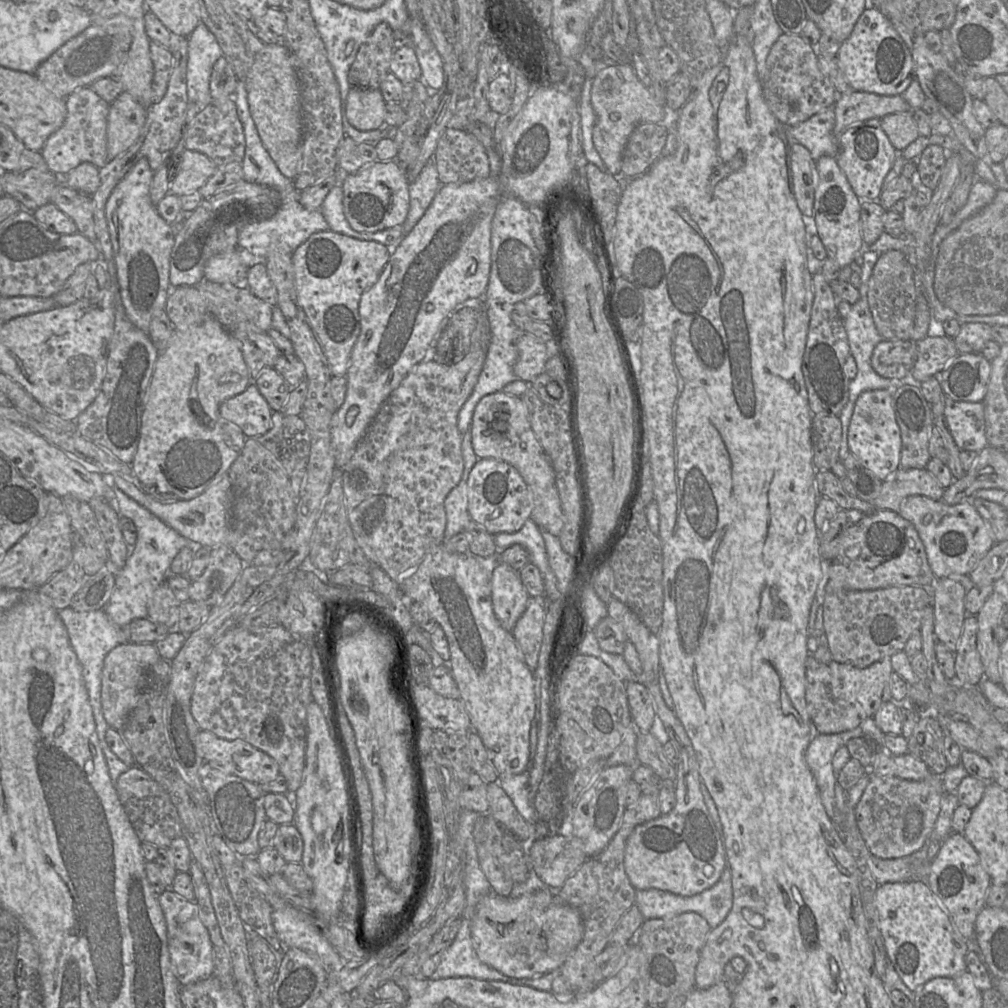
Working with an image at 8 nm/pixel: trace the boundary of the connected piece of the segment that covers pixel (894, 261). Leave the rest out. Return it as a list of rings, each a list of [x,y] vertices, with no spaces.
[[[890,250],[879,255],[868,280],[867,298],[875,326],[884,339],[910,340],[915,321],[916,290],[913,267],[902,252]]]

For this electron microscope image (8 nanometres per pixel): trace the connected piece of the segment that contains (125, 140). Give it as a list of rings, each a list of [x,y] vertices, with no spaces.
[[[122,91],[110,104],[107,124],[107,151],[115,158],[138,139],[146,121],[146,107],[129,92]]]

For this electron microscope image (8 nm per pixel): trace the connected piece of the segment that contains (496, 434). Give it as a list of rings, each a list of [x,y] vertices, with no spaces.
[[[503,391],[485,395],[475,407],[470,430],[472,446],[479,458],[501,460],[518,470],[533,494],[530,519],[541,530],[558,537],[564,526],[564,517],[555,471],[532,430],[528,409],[522,398],[509,396]]]

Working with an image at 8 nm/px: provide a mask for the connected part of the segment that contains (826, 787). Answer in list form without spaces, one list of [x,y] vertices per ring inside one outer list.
[[[860,727],[835,734],[816,734],[805,752],[805,760],[816,780],[822,803],[835,830],[843,841],[845,839],[845,820],[847,814],[837,807],[835,786],[837,784],[832,761],[836,751],[856,737],[863,737]]]

